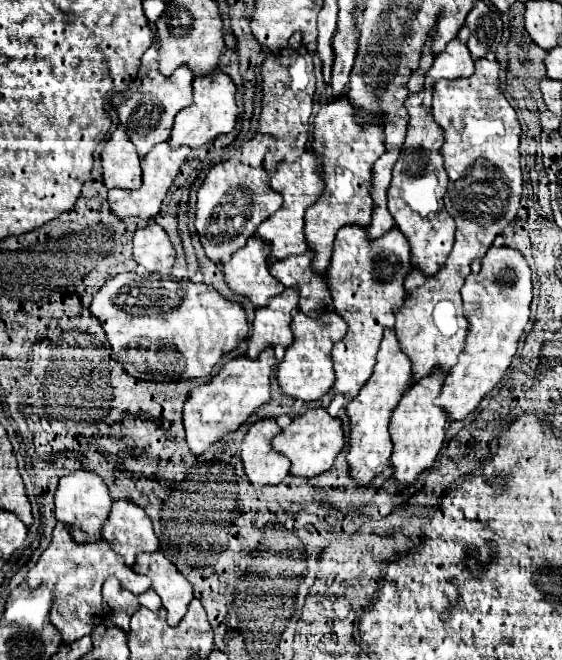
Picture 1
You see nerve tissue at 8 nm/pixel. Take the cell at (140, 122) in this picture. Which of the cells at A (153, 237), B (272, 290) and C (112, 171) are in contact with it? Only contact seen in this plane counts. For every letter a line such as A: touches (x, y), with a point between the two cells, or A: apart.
A: apart
B: apart
C: touches (130, 140)

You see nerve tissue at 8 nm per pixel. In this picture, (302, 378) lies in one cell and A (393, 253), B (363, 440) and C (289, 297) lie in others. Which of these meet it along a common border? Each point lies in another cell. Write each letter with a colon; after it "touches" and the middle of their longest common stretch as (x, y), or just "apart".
A: touches (335, 344)
B: apart
C: touches (291, 328)

